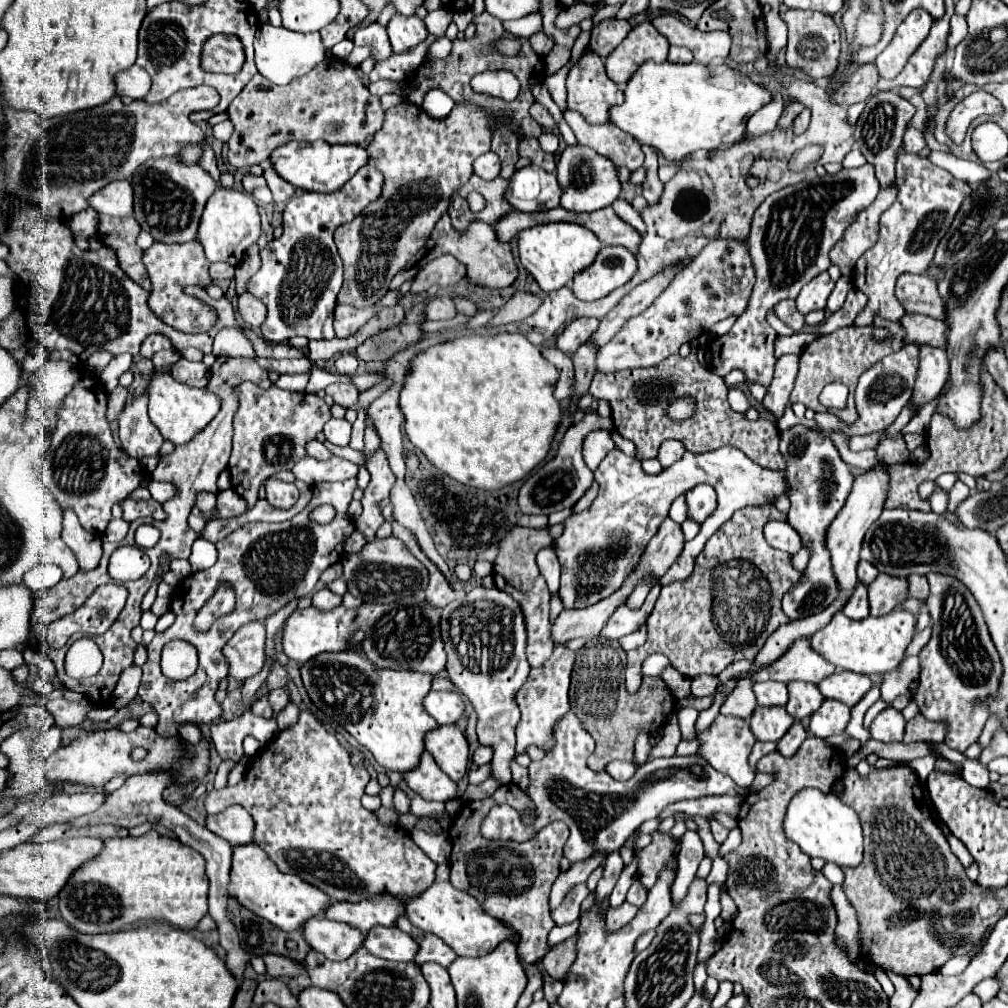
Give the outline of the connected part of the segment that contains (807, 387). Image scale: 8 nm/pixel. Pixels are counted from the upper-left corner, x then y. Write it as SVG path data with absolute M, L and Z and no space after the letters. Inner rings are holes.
M875 315L875 321L873 321L873 327L845 327L845 329L837 329L835 333L823 337L821 341L815 341L811 343L803 355L799 357L799 375L797 375L797 381L795 381L795 387L791 391L791 403L803 403L807 409L813 409L817 413L817 409L823 409L819 405L819 393L825 385L833 383L833 381L841 381L849 387L849 403L847 403L847 409L843 411L831 411L833 415L837 415L839 419L843 419L843 423L847 425L853 425L857 421L857 409L855 409L855 401L853 401L853 393L855 393L855 385L857 385L857 379L861 377L863 371L867 371L871 365L875 365L883 355L889 355L893 351L899 351L903 345L905 345L905 329L903 325L899 323L893 323L893 321L885 321L883 317ZM873 327L885 327L889 329L891 333L891 339L887 343L875 343L871 339L871 331Z

